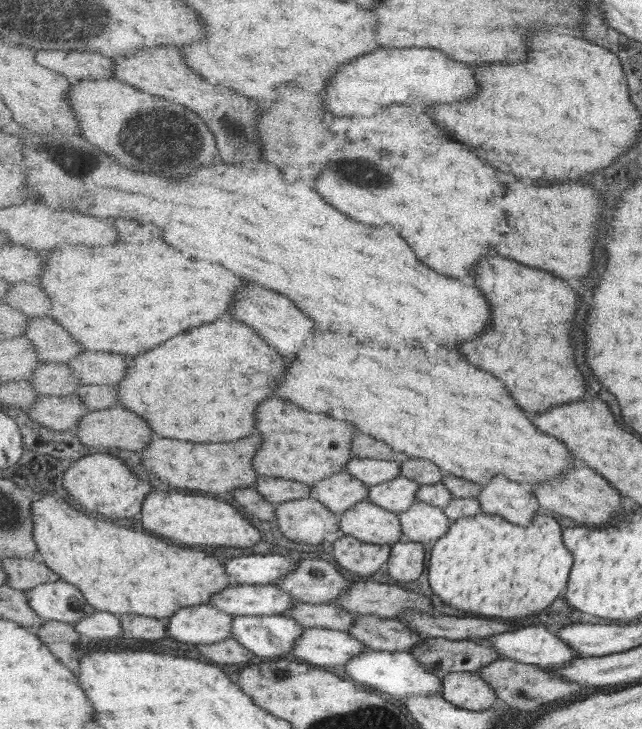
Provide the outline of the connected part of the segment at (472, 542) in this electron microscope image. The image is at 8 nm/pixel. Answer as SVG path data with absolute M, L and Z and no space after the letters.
M479 513L454 521L449 532L435 542L430 553L428 580L433 592L451 608L477 613L484 618L515 619L536 616L551 606L566 590L574 564L571 549L563 538L561 524L552 516L537 514L527 527L499 515Z

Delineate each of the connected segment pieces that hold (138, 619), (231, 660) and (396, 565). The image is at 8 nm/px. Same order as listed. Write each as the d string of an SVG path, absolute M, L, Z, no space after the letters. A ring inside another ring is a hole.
M125 615L121 618L124 626L124 640L131 638L131 640L155 642L155 640L170 638L167 622L164 620L138 615Z
M233 637L221 643L215 644L199 644L193 648L197 648L199 652L203 652L207 658L207 662L221 662L221 664L245 664L245 662L253 662L259 660L254 652L243 646Z
M399 540L392 545L387 572L397 582L413 582L425 572L425 562L427 554L422 542Z

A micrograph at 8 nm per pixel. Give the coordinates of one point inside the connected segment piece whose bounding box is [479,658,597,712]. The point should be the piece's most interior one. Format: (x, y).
(528, 687)

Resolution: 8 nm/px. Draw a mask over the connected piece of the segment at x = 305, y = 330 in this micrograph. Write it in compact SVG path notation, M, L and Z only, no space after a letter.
M261 286L239 288L239 292L235 294L235 304L231 306L231 314L241 322L251 324L251 328L255 328L271 346L279 348L281 354L291 358L297 356L297 352L305 346L305 338L313 332L311 318L305 316L291 300Z

